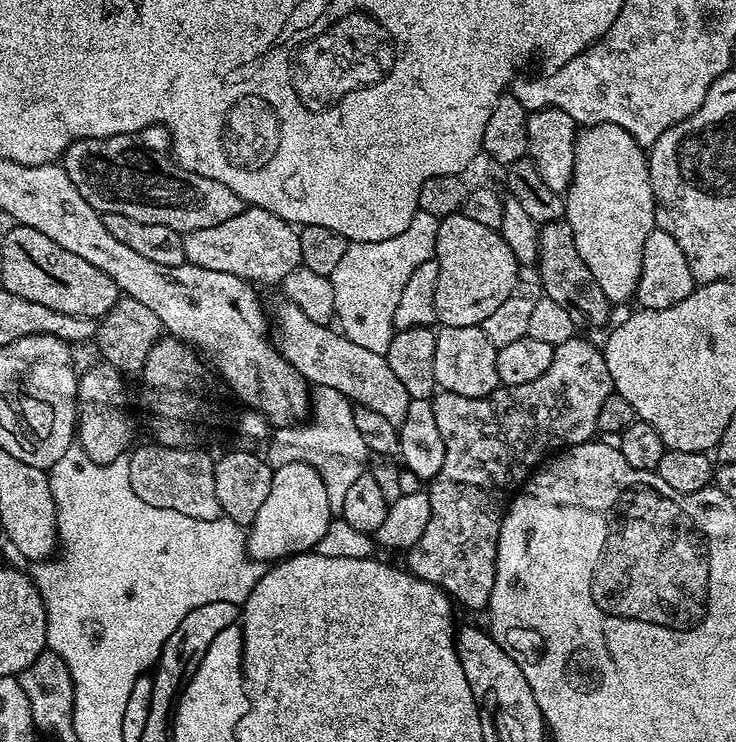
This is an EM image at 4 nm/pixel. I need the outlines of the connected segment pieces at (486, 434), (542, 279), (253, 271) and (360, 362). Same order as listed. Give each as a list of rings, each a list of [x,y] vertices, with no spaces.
[[[573,338],[555,345],[552,365],[538,378],[534,378],[534,382],[526,382],[522,386],[510,386],[509,388],[501,386],[496,388],[490,395],[483,396],[482,398],[462,398],[462,394],[454,394],[453,392],[445,392],[443,390],[437,391],[431,397],[432,405],[434,406],[434,419],[438,422],[438,431],[442,433],[442,442],[446,446],[446,458],[442,458],[442,470],[438,470],[436,477],[427,485],[426,491],[430,498],[430,510],[432,511],[430,522],[426,524],[426,530],[422,530],[422,538],[418,538],[418,542],[414,542],[414,546],[407,549],[408,564],[406,563],[406,568],[413,576],[422,578],[431,584],[437,584],[443,592],[448,593],[449,597],[459,607],[461,604],[464,608],[487,609],[490,600],[490,590],[494,586],[496,547],[498,546],[500,527],[512,497],[516,495],[524,481],[532,475],[535,469],[540,467],[545,457],[553,450],[563,450],[565,448],[573,448],[576,444],[585,444],[587,440],[593,439],[597,435],[598,409],[602,407],[602,402],[606,402],[606,398],[614,389],[612,387],[612,379],[610,378],[610,370],[606,370],[606,358],[603,351],[597,345],[595,348],[590,341],[580,339]]]
[[[567,219],[555,220],[549,224],[539,225],[538,238],[538,283],[543,295],[549,296],[558,306],[566,306],[570,318],[574,318],[577,329],[600,328],[614,312],[613,305],[608,303],[606,294],[602,294],[602,286],[594,282],[594,274],[586,270],[586,262],[578,254],[572,241],[572,231]]]
[[[245,207],[234,218],[226,218],[226,222],[218,222],[218,226],[206,226],[202,230],[183,233],[185,261],[194,266],[202,266],[202,270],[222,270],[222,274],[234,274],[238,278],[251,282],[253,285],[279,285],[290,274],[290,270],[301,267],[299,231],[293,225],[286,223],[278,214],[270,214],[270,210]]]
[[[281,299],[279,303],[276,320],[274,316],[274,344],[286,362],[290,362],[309,385],[338,390],[359,407],[374,410],[374,414],[382,414],[382,418],[399,426],[402,418],[406,418],[406,406],[410,406],[413,399],[406,394],[394,370],[390,370],[387,355],[374,354],[374,350],[366,350],[366,346],[357,346],[335,327],[310,322],[294,302]]]

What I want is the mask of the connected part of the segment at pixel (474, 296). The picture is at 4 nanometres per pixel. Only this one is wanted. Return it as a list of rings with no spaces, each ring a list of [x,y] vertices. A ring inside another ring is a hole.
[[[463,211],[440,220],[434,259],[438,262],[434,310],[437,321],[446,328],[484,325],[486,318],[506,302],[522,276],[522,266],[499,231],[466,218]]]

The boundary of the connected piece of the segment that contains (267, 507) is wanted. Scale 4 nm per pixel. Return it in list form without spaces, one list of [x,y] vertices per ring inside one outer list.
[[[290,462],[273,471],[270,491],[246,532],[248,555],[261,562],[275,562],[286,556],[295,556],[297,552],[311,552],[328,536],[328,528],[333,523],[334,514],[330,510],[326,486],[320,475],[309,464]]]

